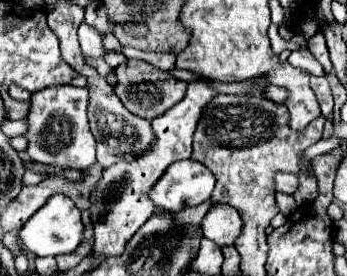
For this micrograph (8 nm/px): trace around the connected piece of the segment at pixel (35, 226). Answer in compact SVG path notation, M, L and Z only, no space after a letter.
M53 194L45 206L41 206L19 230L19 240L21 244L31 250L37 256L59 256L59 254L69 254L73 252L79 242L83 240L83 220L81 220L81 212L75 206L75 202L69 196L63 194Z

